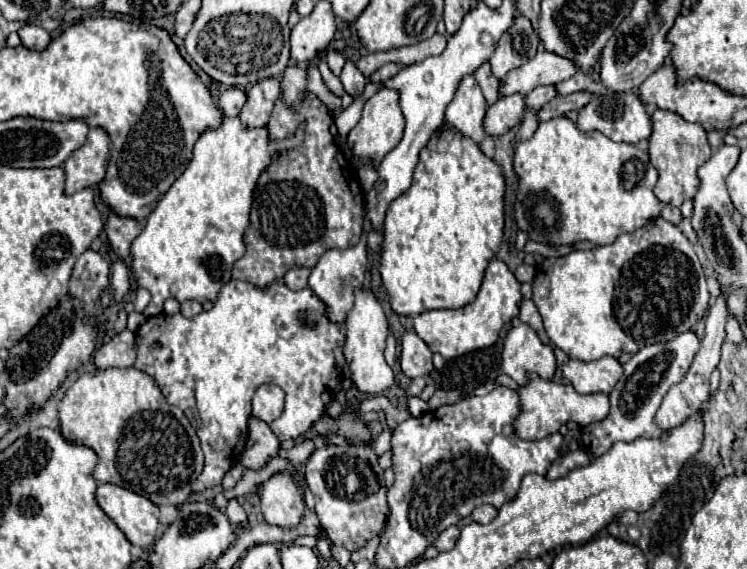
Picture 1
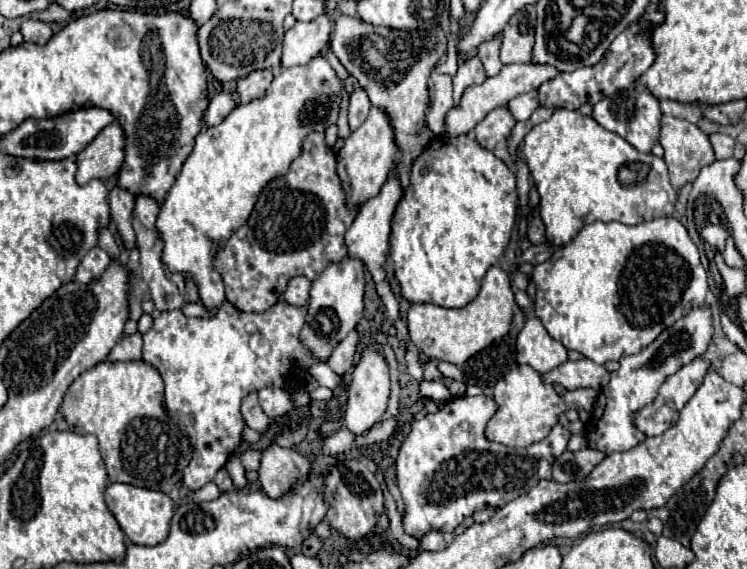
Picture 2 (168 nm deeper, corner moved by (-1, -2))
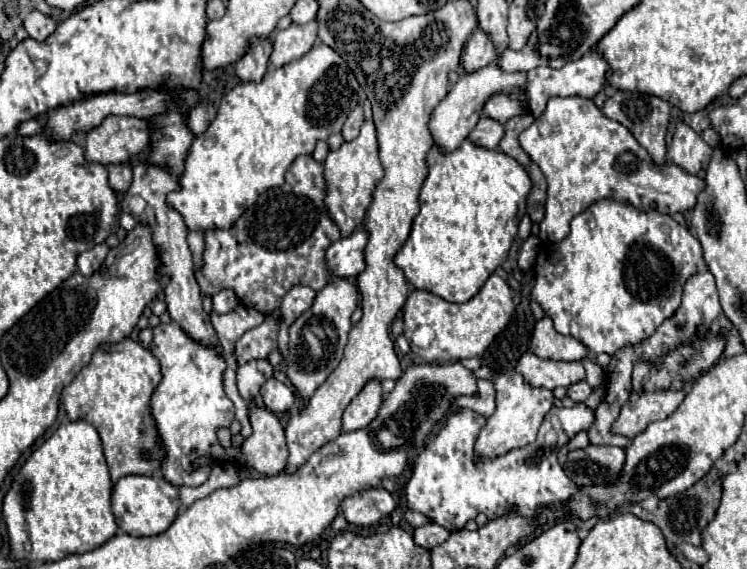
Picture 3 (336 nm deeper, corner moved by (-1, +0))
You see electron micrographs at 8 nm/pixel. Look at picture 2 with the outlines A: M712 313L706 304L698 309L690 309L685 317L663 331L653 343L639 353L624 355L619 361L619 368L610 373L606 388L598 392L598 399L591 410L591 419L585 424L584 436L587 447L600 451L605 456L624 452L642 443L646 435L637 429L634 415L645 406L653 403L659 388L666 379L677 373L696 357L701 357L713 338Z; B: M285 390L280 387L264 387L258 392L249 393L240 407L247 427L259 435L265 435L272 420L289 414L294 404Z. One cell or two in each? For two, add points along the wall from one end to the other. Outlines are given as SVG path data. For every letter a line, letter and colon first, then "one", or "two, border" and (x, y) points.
A: one
B: two, border (258, 392), (258, 405), (270, 421)

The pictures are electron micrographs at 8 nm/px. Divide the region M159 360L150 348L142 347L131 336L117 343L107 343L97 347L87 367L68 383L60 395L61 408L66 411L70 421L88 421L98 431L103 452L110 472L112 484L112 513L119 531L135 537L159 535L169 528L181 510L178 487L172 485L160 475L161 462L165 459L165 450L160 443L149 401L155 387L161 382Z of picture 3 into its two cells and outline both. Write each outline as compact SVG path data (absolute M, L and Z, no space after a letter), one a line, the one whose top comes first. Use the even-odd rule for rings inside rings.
M131 336L117 343L107 343L97 347L87 367L68 383L60 395L61 408L66 411L70 421L88 421L98 431L103 452L110 472L112 484L127 475L160 475L161 462L165 459L165 450L160 443L149 401L155 387L161 382L161 366L159 360L151 353L150 348L142 347Z
M127 475L119 479L112 489L111 504L119 531L135 537L163 533L181 510L178 487L162 475Z

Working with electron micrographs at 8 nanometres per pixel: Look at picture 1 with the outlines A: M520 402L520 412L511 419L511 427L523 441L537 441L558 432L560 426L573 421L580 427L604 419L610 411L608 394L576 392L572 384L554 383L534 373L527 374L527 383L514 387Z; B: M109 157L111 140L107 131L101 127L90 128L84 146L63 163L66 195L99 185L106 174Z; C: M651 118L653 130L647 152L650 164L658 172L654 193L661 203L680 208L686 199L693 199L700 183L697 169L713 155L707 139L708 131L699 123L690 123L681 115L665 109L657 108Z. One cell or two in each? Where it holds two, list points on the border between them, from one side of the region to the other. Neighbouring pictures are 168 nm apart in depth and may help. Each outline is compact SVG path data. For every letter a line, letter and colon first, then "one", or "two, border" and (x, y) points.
A: one
B: one
C: one

